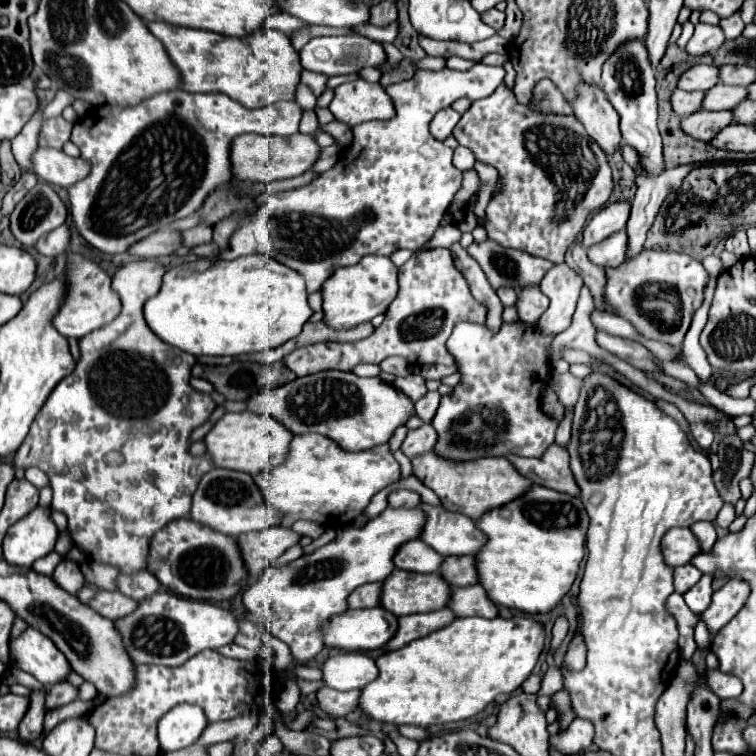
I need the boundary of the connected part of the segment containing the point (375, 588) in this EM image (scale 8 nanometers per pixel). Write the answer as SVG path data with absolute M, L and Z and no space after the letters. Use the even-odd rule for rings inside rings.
M382 582L358 586L348 596L348 606L350 608L374 608L374 606L380 606L380 588L382 588Z

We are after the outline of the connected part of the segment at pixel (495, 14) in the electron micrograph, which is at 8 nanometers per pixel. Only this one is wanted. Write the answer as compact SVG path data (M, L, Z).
M496 8L486 10L484 14L480 14L480 18L482 18L482 22L486 22L488 26L492 26L494 30L500 30L500 28L504 26L504 12L500 12L500 10L496 10Z

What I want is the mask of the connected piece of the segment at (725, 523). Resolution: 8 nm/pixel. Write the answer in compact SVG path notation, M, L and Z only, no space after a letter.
M724 504L724 508L720 510L720 514L718 514L718 518L716 518L716 526L720 526L720 528L728 530L728 526L732 524L732 520L734 520L734 518L736 518L736 514L734 514L734 506Z

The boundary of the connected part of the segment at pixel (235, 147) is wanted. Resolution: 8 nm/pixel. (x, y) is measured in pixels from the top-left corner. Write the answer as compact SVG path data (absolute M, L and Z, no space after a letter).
M242 134L232 140L230 162L232 162L232 176L240 182L264 182L272 184L276 180L292 178L306 172L318 158L320 146L316 144L314 136L308 134L294 134L288 138L280 136L262 136L262 134Z

